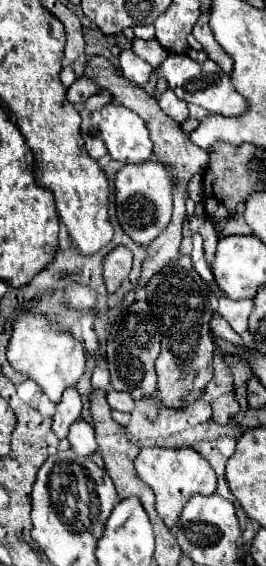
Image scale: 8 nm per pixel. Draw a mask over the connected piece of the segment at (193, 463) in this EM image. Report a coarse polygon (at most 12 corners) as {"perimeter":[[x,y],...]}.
{"perimeter":[[192,447],[142,449],[138,477],[174,527],[194,493],[212,495],[216,473]]}

